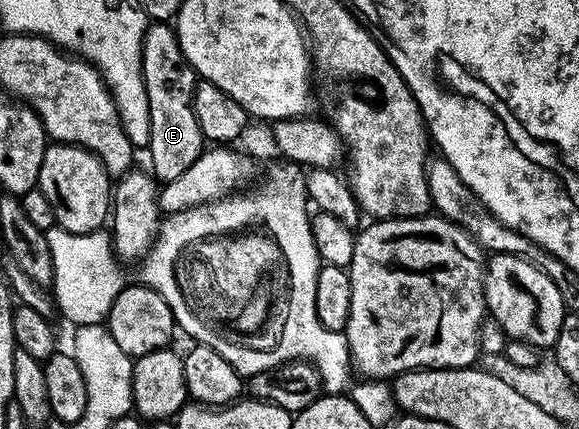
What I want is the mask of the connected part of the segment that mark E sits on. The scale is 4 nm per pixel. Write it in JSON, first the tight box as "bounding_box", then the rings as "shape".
{"bounding_box":[141,23,207,183],"shape":[[[153,23],[145,32],[141,74],[147,91],[149,112],[148,168],[158,182],[168,183],[177,179],[187,167],[195,163],[207,145],[205,136],[199,131],[199,119],[195,119],[193,106],[199,78],[183,55],[176,28],[172,24]]]}

